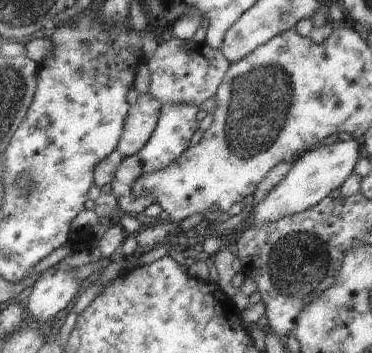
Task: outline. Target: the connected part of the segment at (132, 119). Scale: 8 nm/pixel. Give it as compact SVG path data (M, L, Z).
M150 92L138 93L136 103L129 107L124 118L123 130L117 145L118 151L123 153L124 158L138 153L146 145L156 127L161 106L161 103L155 97L152 97Z

